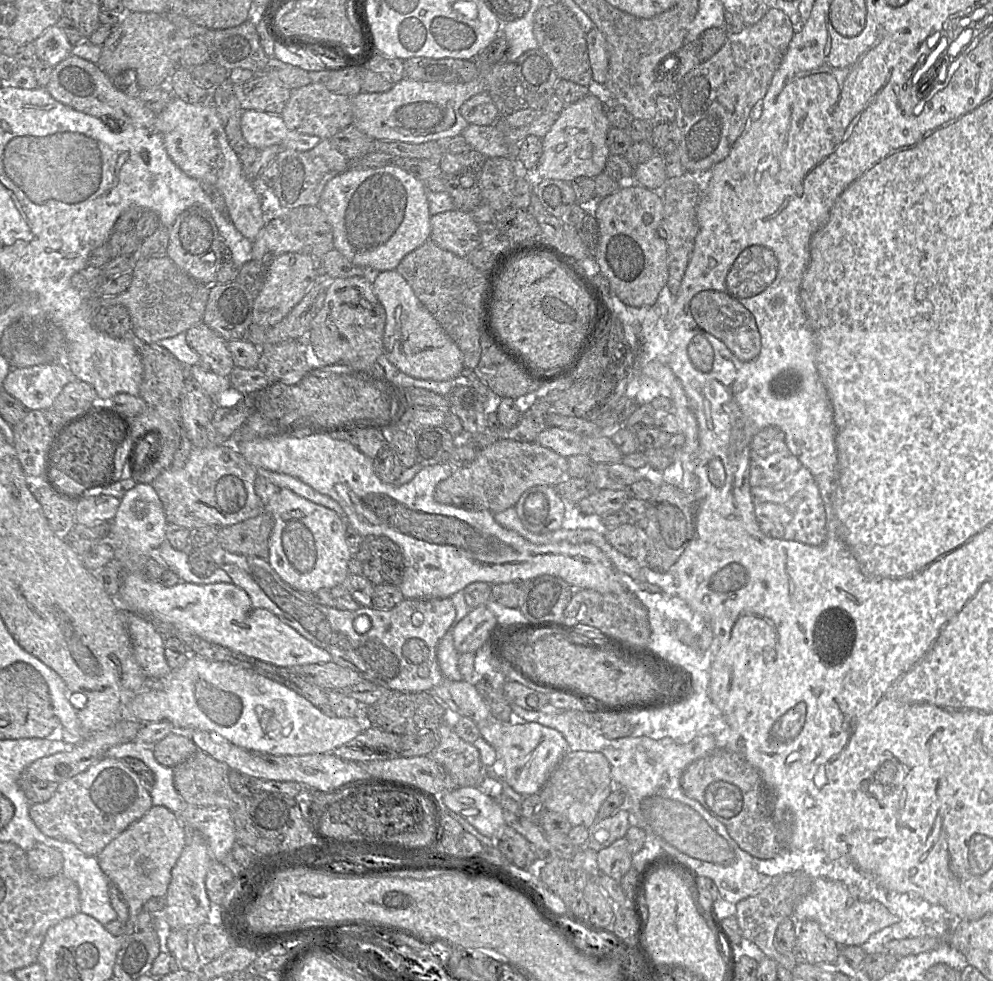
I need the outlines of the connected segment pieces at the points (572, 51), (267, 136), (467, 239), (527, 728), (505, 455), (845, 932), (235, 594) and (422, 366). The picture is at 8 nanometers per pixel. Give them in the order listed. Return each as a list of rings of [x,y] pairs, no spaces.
[[[563,4],[543,6],[534,15],[533,31],[539,48],[548,56],[560,79],[582,86],[592,82],[586,34],[574,14]]]
[[[257,110],[242,112],[241,129],[247,145],[255,148],[278,145],[281,148],[308,151],[321,141],[318,136],[288,129],[282,115]]]
[[[458,209],[431,216],[430,240],[461,258],[481,247],[479,224],[469,212]]]
[[[493,718],[479,722],[480,735],[496,750],[500,777],[518,794],[528,796],[539,793],[563,756],[569,751],[564,736],[553,728],[537,722],[514,720],[499,721]]]
[[[499,439],[479,450],[469,466],[454,468],[450,477],[437,484],[434,499],[440,504],[497,513],[515,506],[521,495],[532,487],[554,486],[567,476],[567,470],[567,458],[537,442]]]
[[[823,878],[813,879],[810,892],[796,906],[791,918],[795,921],[796,937],[798,924],[813,920],[819,924],[827,938],[836,944],[860,947],[872,934],[900,921],[899,917],[890,913],[879,901],[859,901],[842,882]]]
[[[132,569],[122,584],[117,601],[122,607],[152,621],[185,629],[208,642],[278,667],[291,668],[332,661],[326,650],[315,646],[272,612],[254,607],[249,595],[232,582],[200,585],[182,581],[166,587],[149,578],[141,569]]]
[[[396,270],[377,272],[372,274],[371,278],[373,291],[386,312],[383,344],[387,359],[400,371],[416,379],[447,381],[460,378],[464,372],[461,350],[417,298],[405,278]]]

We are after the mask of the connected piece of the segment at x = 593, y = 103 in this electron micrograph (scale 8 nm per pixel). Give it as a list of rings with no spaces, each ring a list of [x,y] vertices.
[[[588,94],[581,100],[565,104],[558,119],[550,130],[542,138],[542,154],[533,174],[535,179],[554,179],[571,183],[579,177],[595,178],[605,168],[609,149],[607,146],[607,133],[611,125],[603,112],[601,100],[594,95]]]

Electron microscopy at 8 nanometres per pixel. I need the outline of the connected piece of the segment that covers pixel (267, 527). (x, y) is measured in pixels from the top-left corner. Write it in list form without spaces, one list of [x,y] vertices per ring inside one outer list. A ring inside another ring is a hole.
[[[265,510],[256,517],[219,528],[215,544],[231,553],[256,556],[267,560],[273,526],[274,519]]]

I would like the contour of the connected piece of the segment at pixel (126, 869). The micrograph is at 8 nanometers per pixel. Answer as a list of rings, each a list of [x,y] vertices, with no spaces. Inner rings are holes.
[[[152,806],[143,817],[132,823],[98,854],[97,859],[100,868],[110,883],[119,889],[127,903],[129,911],[128,931],[134,931],[134,922],[143,910],[147,900],[152,897],[165,897],[171,880],[172,869],[177,863],[185,845],[185,827],[181,823],[178,814],[163,806]]]

